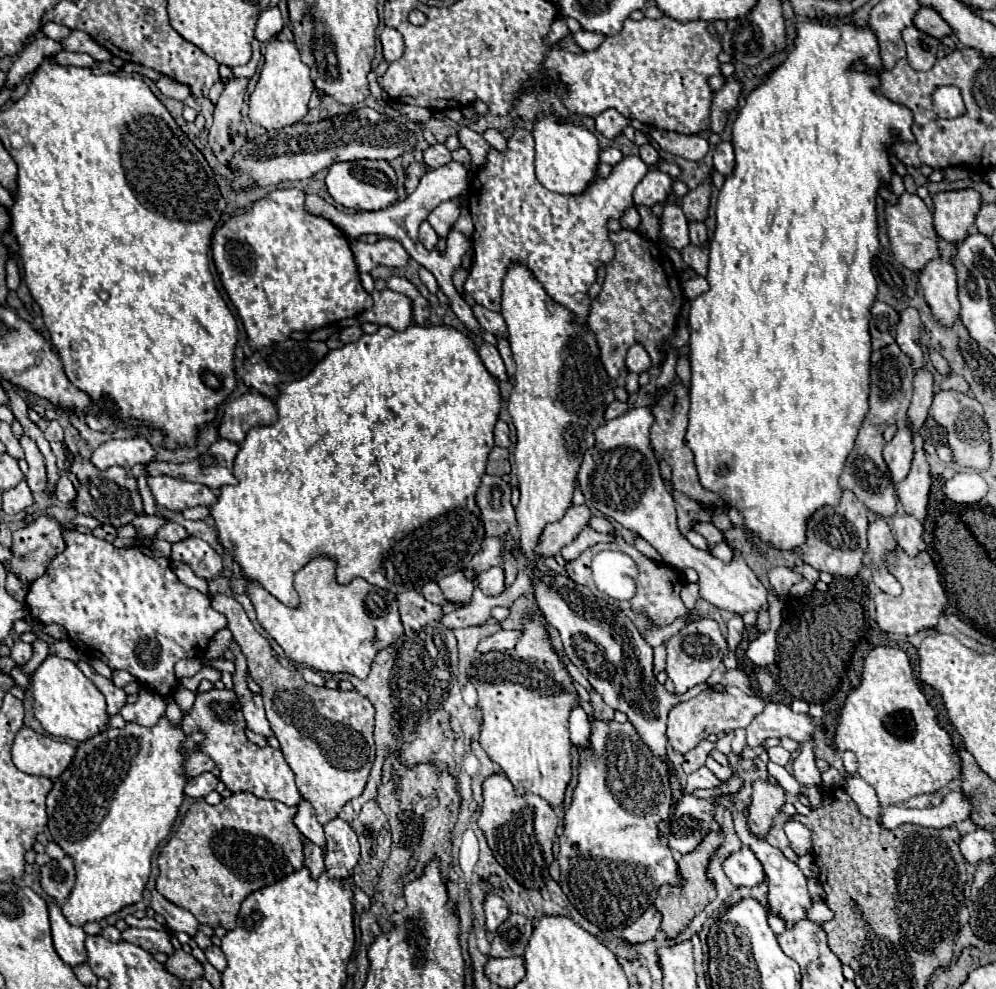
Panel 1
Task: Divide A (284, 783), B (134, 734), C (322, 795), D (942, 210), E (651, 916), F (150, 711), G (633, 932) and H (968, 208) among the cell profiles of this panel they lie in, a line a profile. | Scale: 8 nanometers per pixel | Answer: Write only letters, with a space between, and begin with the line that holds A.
A
B
C
D H
E G
F

